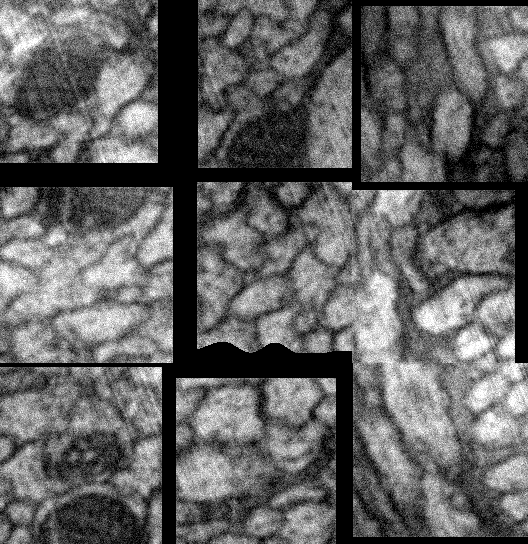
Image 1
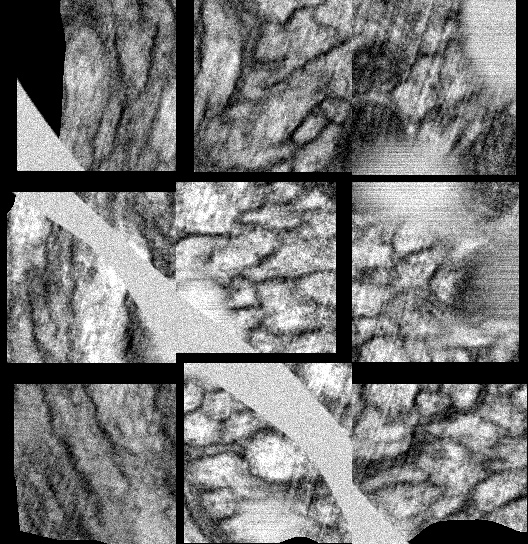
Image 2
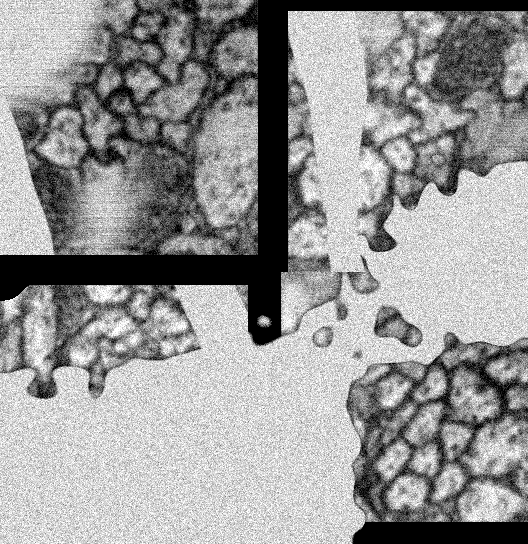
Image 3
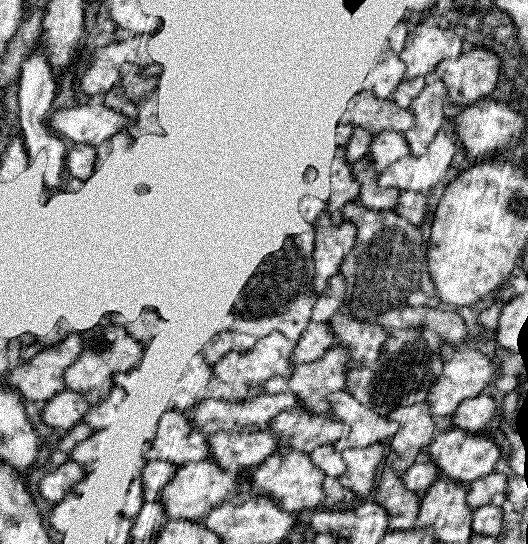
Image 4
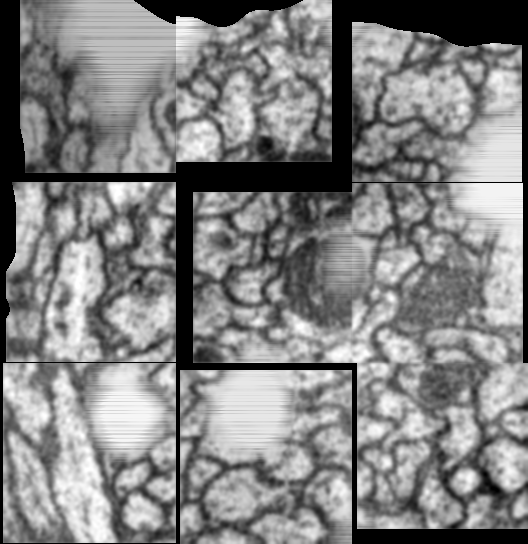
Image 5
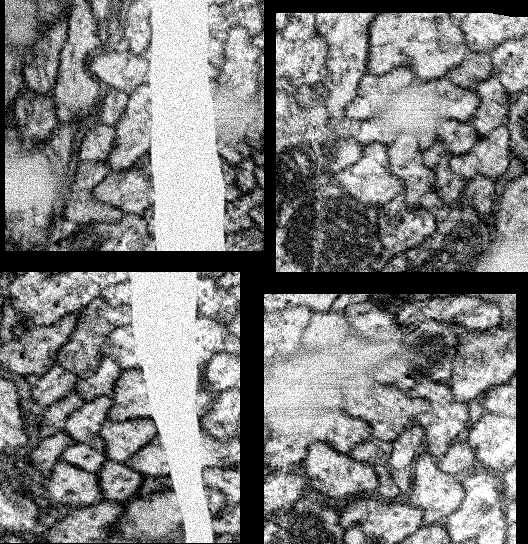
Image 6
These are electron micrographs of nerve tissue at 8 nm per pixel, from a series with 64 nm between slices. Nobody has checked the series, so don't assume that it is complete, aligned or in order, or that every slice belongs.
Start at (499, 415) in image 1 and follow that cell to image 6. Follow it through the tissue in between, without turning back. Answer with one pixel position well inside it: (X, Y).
(69, 486)

